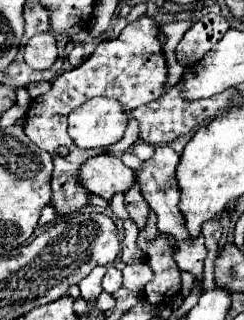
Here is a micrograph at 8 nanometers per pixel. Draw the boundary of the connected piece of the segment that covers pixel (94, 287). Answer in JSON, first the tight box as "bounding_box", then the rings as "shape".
{"bounding_box":[79,265,107,301],"shape":[[[97,265],[81,283],[79,283],[79,289],[81,289],[81,297],[85,301],[95,301],[99,297],[99,293],[103,291],[101,289],[101,279],[105,275],[107,267],[105,265]]]}

